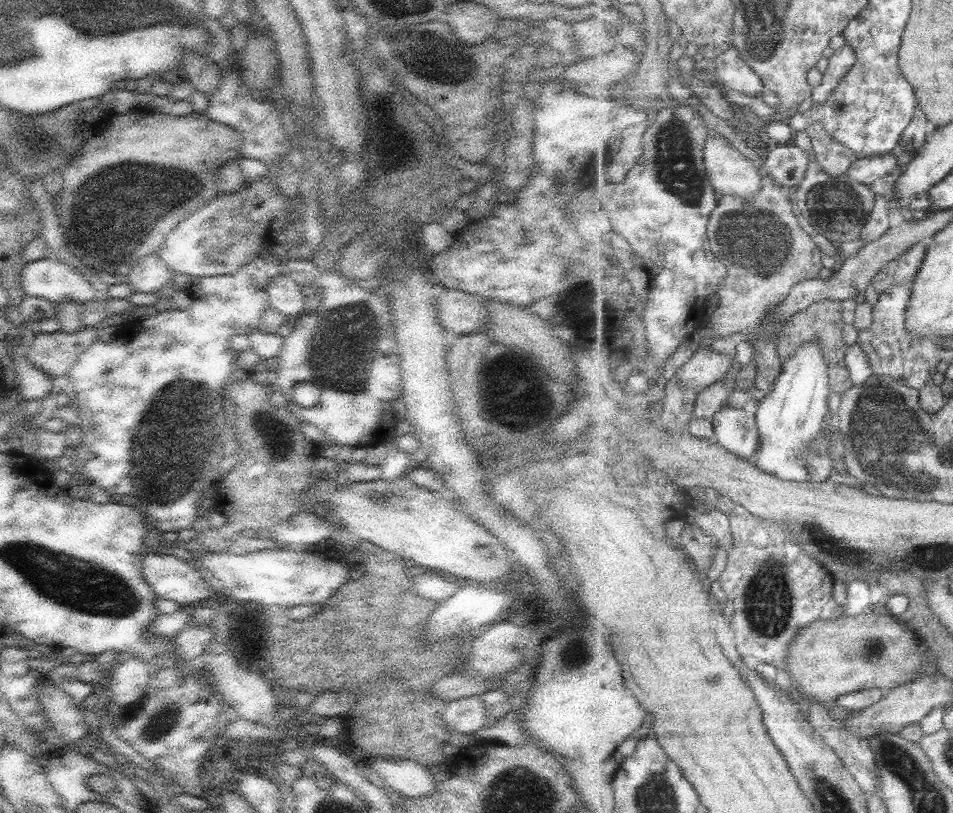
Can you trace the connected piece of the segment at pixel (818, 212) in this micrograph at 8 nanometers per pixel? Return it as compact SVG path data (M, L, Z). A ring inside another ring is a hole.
M814 160L810 163L808 171L806 171L806 180L802 182L800 187L793 191L791 200L798 205L802 216L804 216L818 232L827 236L830 240L854 241L863 237L863 231L871 218L872 212L876 207L877 192L872 187L866 186L864 183L858 182L848 175L832 176L825 171L820 162Z

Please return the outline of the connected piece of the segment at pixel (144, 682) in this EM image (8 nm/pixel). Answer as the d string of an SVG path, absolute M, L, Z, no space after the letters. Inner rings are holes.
M138 656L118 664L112 678L107 680L112 703L128 708L137 702L146 693L152 671L150 664Z

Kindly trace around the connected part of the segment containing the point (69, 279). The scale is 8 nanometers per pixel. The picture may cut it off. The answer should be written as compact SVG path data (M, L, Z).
M42 258L29 262L23 269L21 286L25 296L41 296L57 303L62 301L88 302L94 298L96 288L66 262L50 262Z

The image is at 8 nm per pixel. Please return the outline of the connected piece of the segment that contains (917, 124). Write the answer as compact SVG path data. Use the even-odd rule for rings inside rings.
M919 106L912 124L908 126L906 133L904 133L903 140L894 149L902 167L906 168L914 158L920 155L920 150L926 146L930 134L934 134L934 132L936 132L934 124L930 122L930 118L922 110L922 106Z

